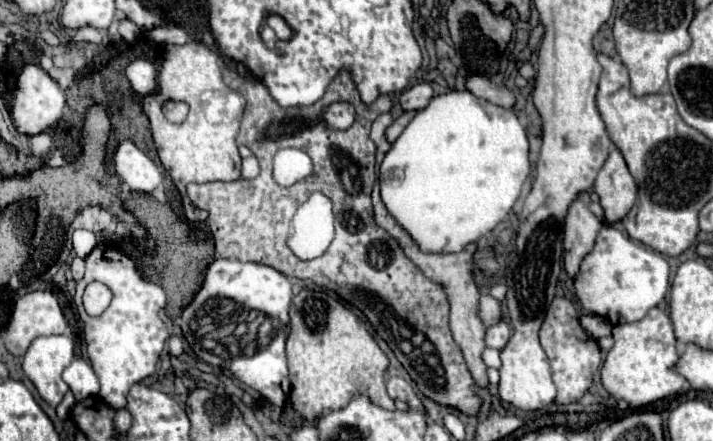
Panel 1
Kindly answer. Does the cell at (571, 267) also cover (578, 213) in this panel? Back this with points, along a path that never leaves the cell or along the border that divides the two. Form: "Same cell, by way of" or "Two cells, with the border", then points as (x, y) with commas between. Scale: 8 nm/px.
Same cell, by way of (575, 239)

